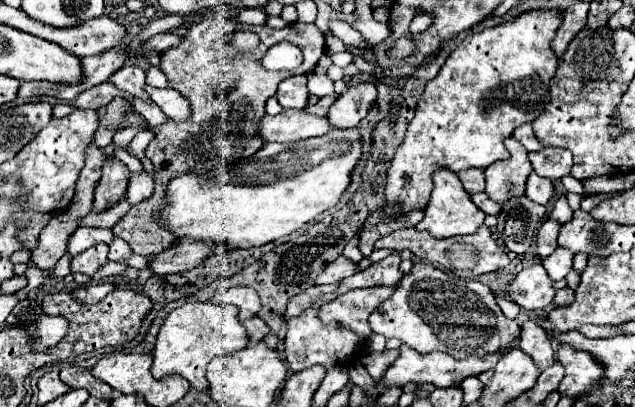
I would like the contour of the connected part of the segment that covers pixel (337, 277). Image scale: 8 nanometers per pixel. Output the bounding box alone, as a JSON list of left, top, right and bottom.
[315,255,359,285]

